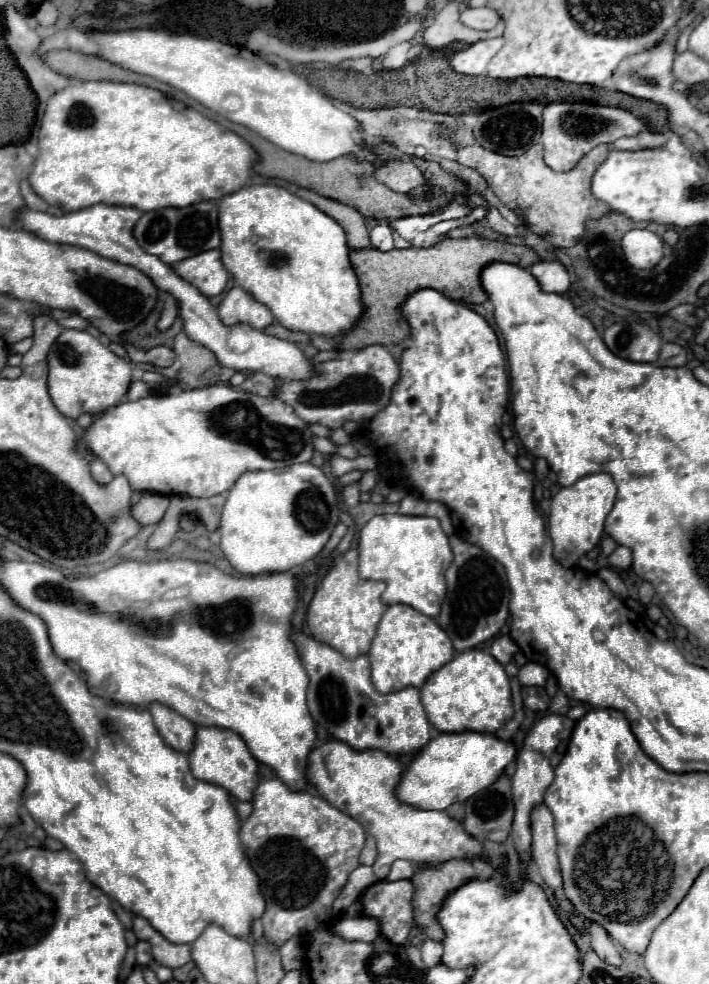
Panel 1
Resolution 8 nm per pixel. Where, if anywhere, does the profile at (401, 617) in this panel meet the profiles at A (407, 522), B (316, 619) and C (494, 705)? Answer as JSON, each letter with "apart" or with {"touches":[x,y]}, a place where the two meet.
{"A":{"touches":[414,608]},"B":{"touches":[376,629]},"C":{"touches":[438,668]}}

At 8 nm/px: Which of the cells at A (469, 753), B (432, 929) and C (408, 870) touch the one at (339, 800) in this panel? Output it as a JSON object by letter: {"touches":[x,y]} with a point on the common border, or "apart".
{"A":{"touches":[407,802]},"B":{"touches":[444,862]},"C":{"touches":[398,859]}}

